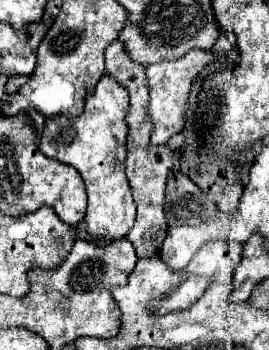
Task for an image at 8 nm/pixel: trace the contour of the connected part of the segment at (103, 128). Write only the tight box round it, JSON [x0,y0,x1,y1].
[39,75,135,243]

